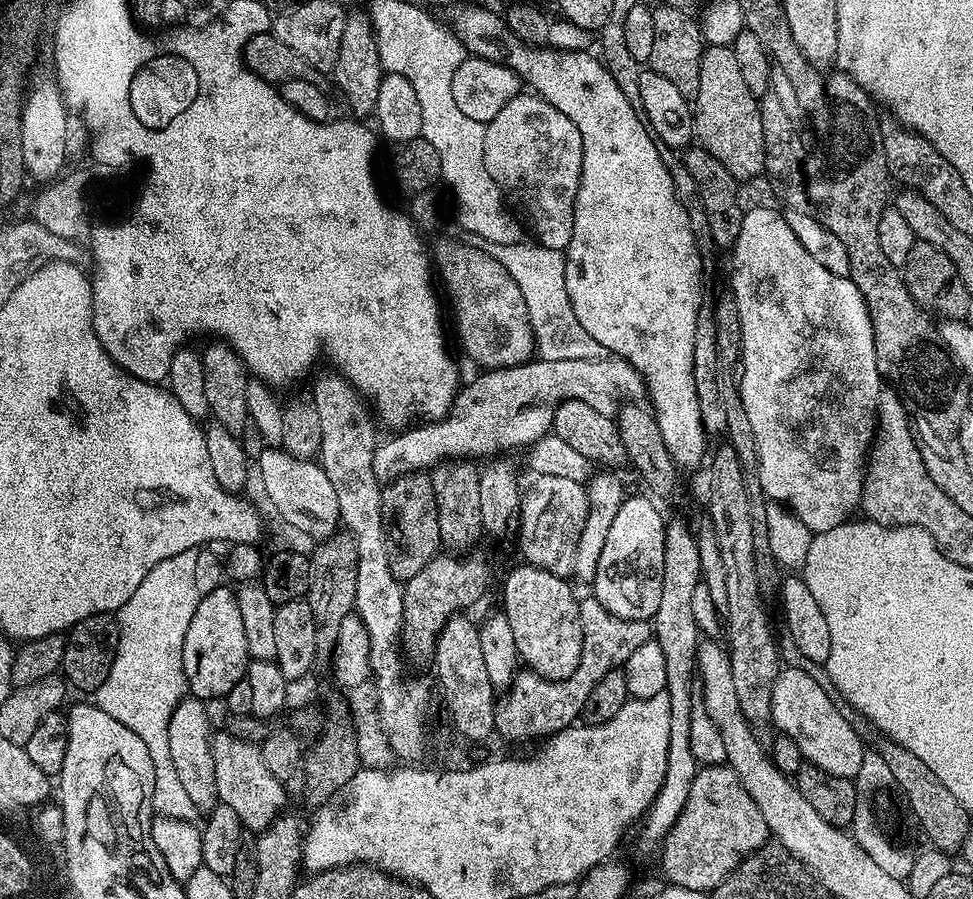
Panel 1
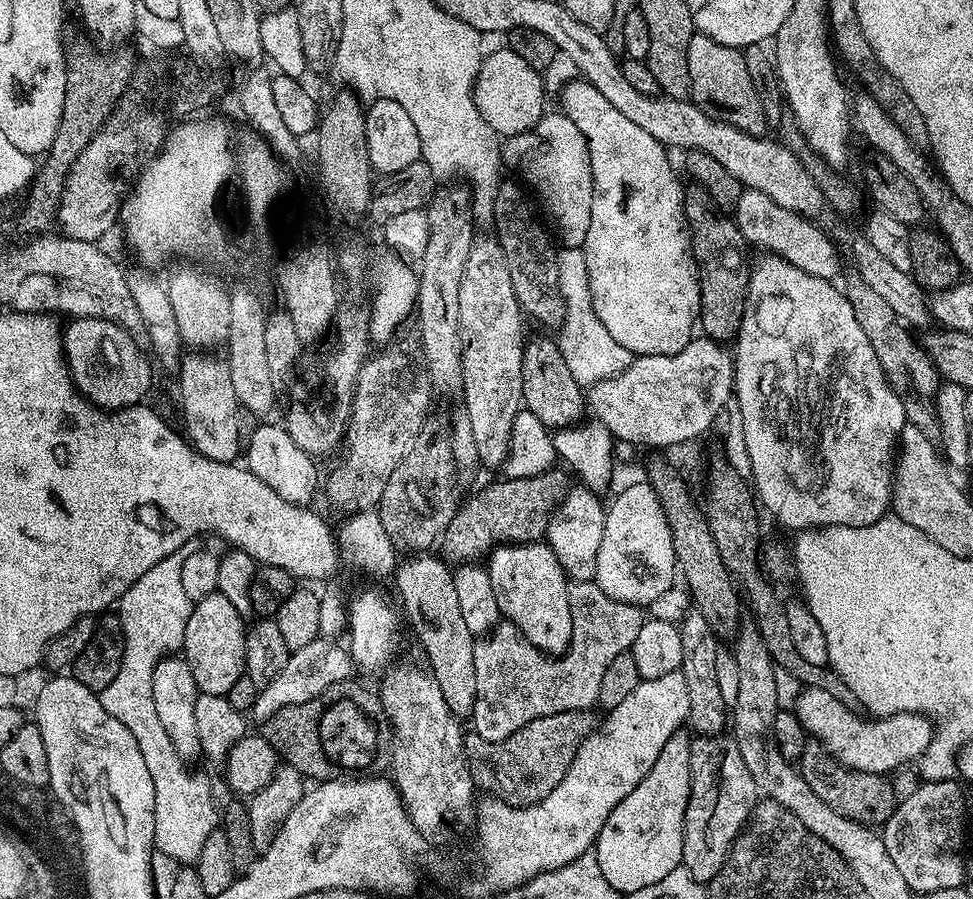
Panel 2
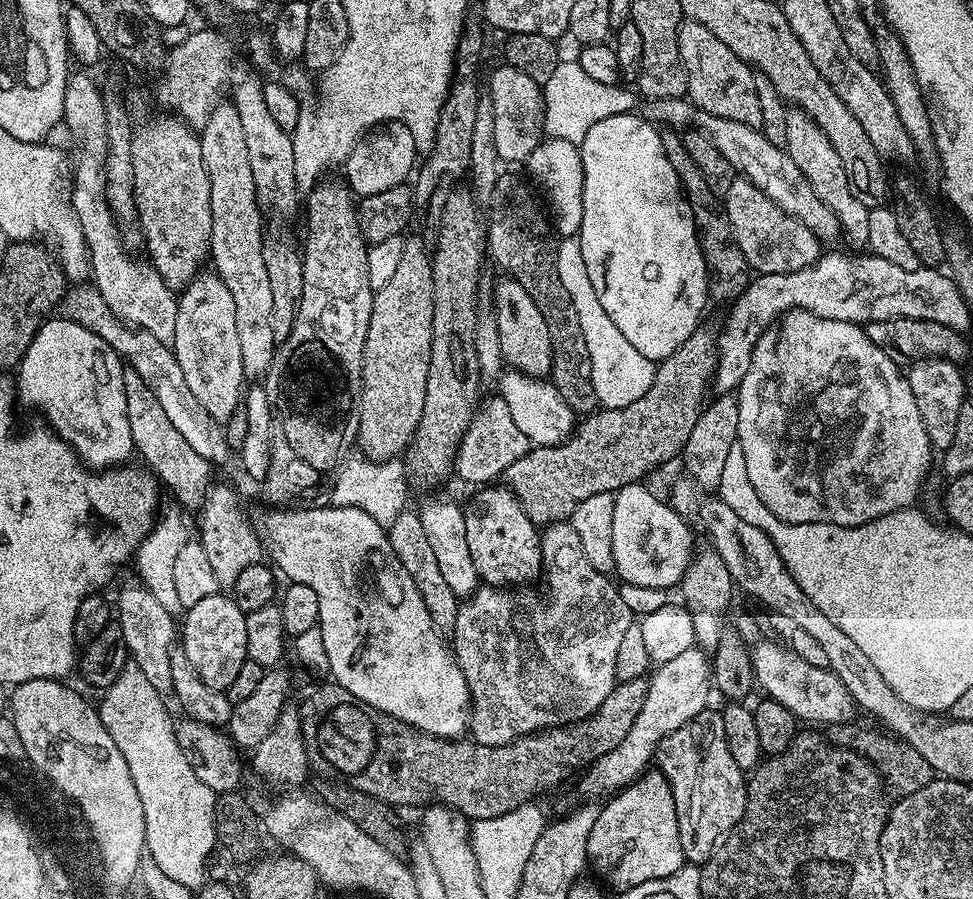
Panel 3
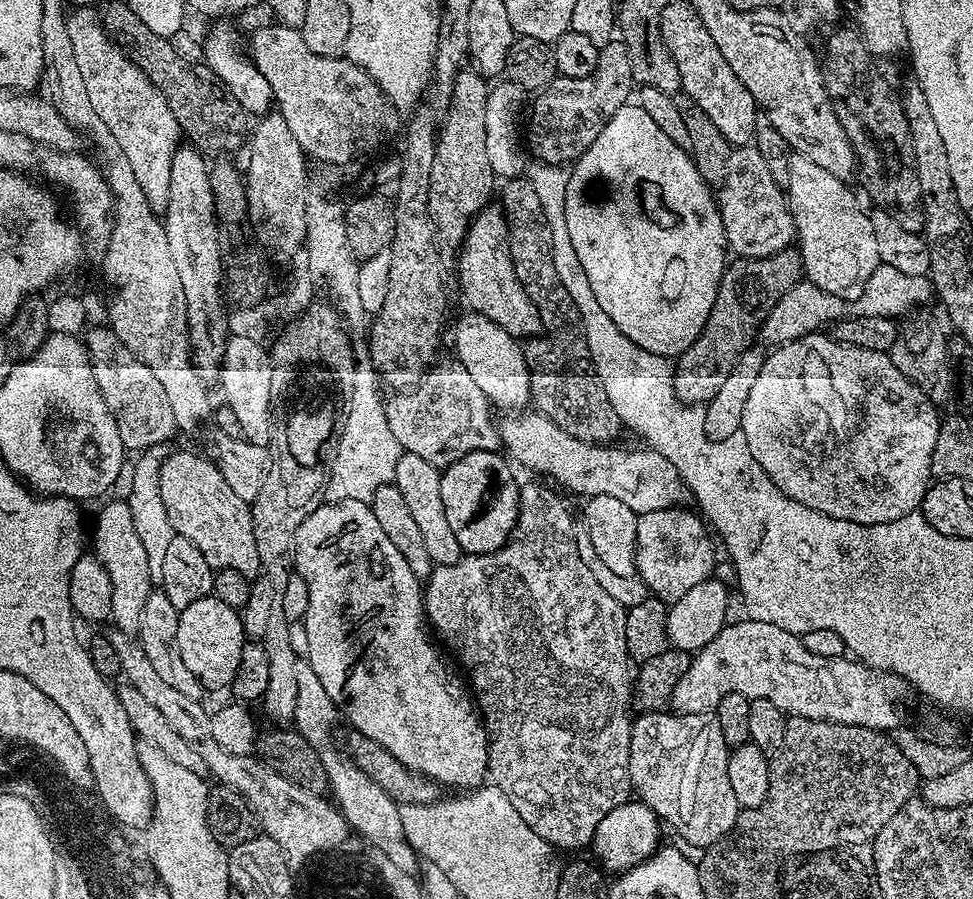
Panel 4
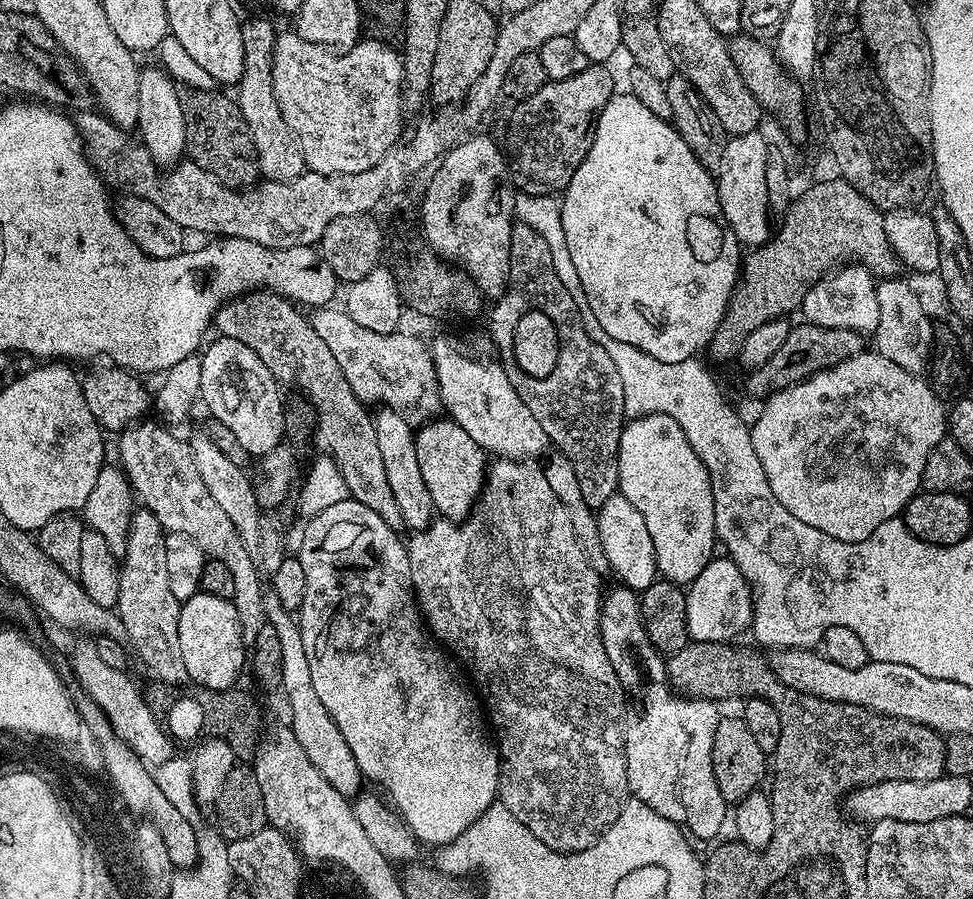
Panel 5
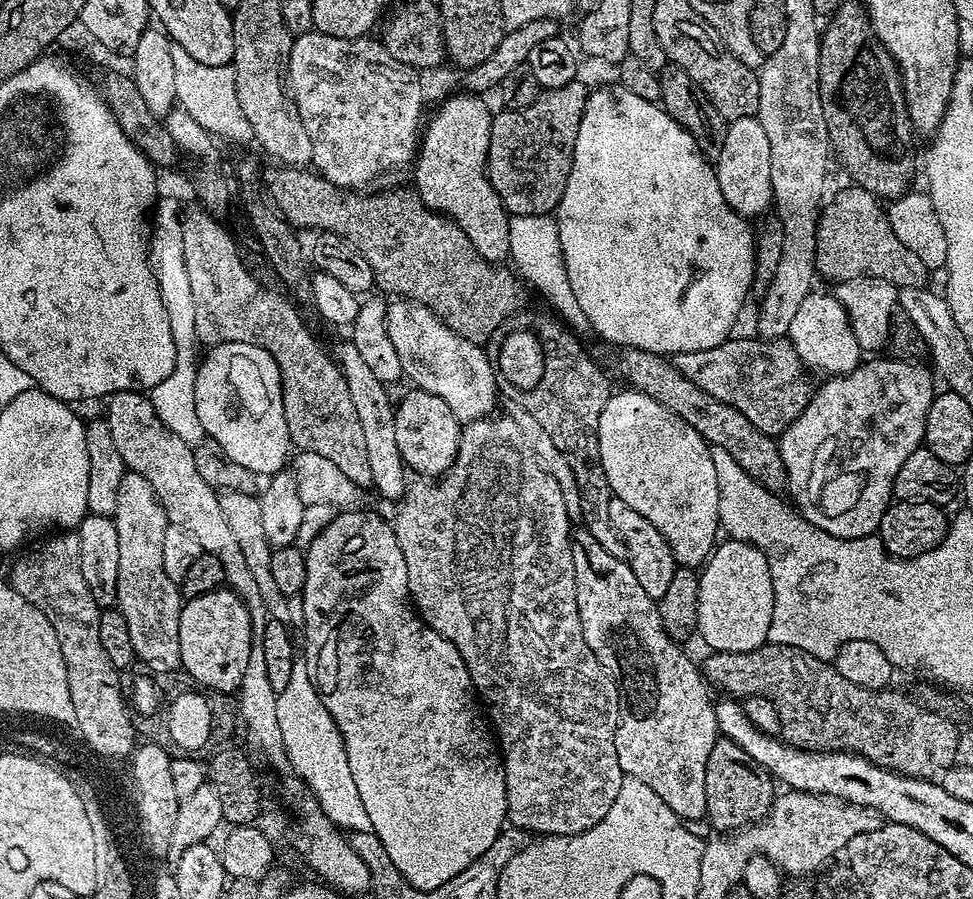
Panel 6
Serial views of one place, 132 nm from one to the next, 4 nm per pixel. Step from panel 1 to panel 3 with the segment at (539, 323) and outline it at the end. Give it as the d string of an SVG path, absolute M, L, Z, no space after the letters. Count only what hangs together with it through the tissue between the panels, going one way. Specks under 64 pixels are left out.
M564 238L559 241L557 250L557 272L566 294L574 306L574 314L578 314L582 336L586 340L589 351L590 378L594 386L596 403L600 408L625 408L630 402L638 402L650 390L656 377L657 361L646 358L622 338L622 330L610 322L610 314L602 310L598 302L598 294L594 294L594 286L590 282L590 274L586 274L586 262L582 262L582 246L579 239Z

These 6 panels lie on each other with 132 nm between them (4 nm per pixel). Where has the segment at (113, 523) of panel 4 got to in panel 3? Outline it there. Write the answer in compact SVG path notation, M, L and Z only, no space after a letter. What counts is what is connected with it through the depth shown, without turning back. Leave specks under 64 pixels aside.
M133 582L129 588L122 589L120 597L114 600L114 620L122 630L122 638L128 647L131 663L139 666L142 674L146 674L146 682L150 682L150 686L154 686L154 690L158 690L162 694L171 693L170 658L172 657L172 649L178 640L178 624L177 621L176 624L172 621L175 620L173 613L168 612L166 606L162 606L162 602L158 602L158 598L154 598L154 594L150 594L150 590L145 588L143 584Z

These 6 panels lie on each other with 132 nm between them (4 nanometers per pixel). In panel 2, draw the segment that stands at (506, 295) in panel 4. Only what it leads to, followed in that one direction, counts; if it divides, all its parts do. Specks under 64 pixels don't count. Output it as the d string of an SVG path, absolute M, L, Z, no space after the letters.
M536 336L524 345L522 358L522 394L523 407L537 416L549 430L571 428L586 412L586 396L582 385L574 382L574 374L570 374L570 366L566 366L566 358L562 358L559 343L546 336Z

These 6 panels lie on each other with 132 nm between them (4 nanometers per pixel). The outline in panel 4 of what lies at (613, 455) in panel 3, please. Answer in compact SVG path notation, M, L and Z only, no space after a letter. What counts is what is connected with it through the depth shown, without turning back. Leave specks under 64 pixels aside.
M792 246L766 258L736 258L733 261L725 267L718 282L718 294L714 306L710 306L702 334L698 334L698 338L694 338L694 342L675 361L674 387L676 398L682 404L704 406L714 398L714 394L718 394L745 348L757 339L762 322L774 310L778 298L802 280L800 254Z

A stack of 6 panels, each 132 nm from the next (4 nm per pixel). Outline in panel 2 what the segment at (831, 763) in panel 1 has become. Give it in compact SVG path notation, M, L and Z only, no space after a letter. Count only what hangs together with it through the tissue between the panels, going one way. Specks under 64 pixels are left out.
M805 687L801 692L804 693L797 698L794 711L804 731L847 768L892 774L919 761L934 742L933 717L923 716L920 712L899 712L893 716L863 720L859 711L842 706L842 702L826 694L826 690Z

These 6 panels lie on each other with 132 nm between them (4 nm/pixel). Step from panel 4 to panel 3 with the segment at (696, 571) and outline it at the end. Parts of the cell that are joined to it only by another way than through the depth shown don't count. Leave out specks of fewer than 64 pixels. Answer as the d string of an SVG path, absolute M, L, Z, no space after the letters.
M629 486L615 493L614 572L625 584L654 586L672 590L677 587L694 555L692 532L687 520L644 486Z

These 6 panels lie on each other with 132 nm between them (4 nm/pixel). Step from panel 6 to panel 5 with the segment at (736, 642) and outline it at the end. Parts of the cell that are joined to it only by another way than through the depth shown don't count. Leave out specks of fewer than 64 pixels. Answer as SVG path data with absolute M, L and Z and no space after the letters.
M713 558L711 562L702 570L702 574L698 574L698 578L694 578L694 582L687 585L686 588L686 626L688 627L689 637L698 642L732 642L737 639L736 635L740 631L747 629L752 622L752 588L749 586L746 578L743 576L742 571L738 568L735 562L729 558Z

